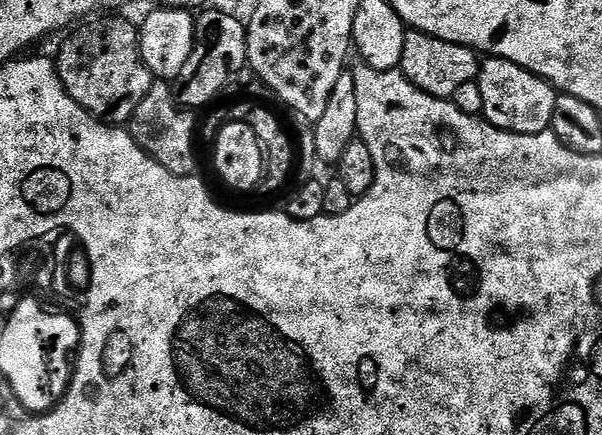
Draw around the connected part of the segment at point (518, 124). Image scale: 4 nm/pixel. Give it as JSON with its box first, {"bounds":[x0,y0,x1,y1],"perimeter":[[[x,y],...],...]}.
{"bounds":[478,56,558,135],"perimeter":[[[489,56],[483,58],[478,80],[482,87],[482,117],[493,127],[518,135],[534,135],[551,130],[558,96],[555,85],[518,67],[518,63]]]}

